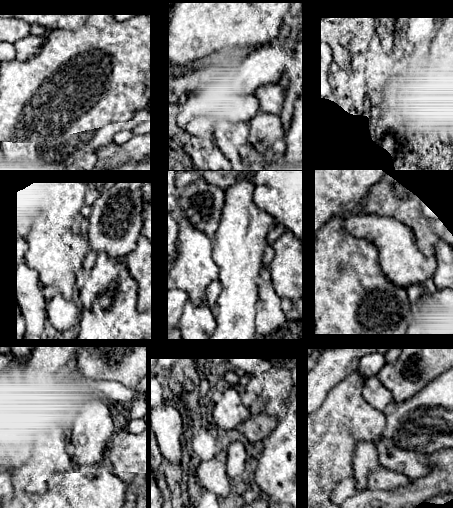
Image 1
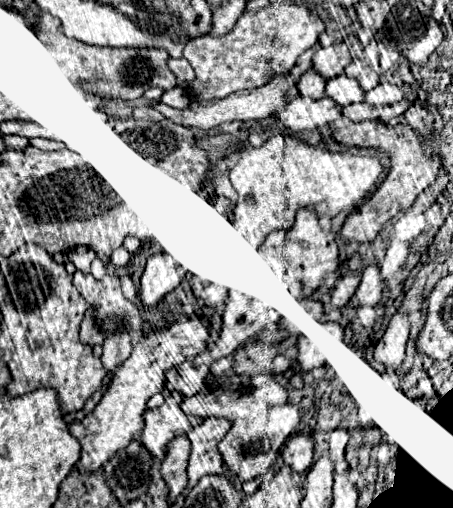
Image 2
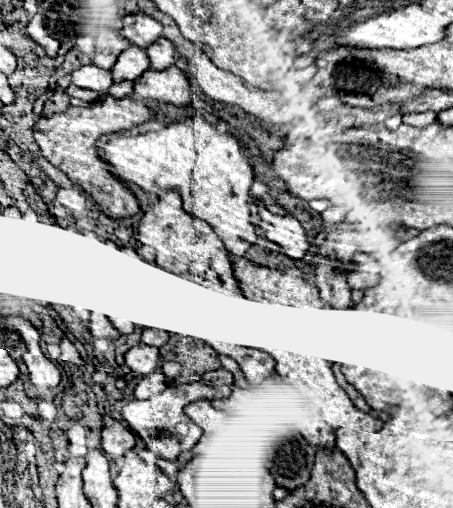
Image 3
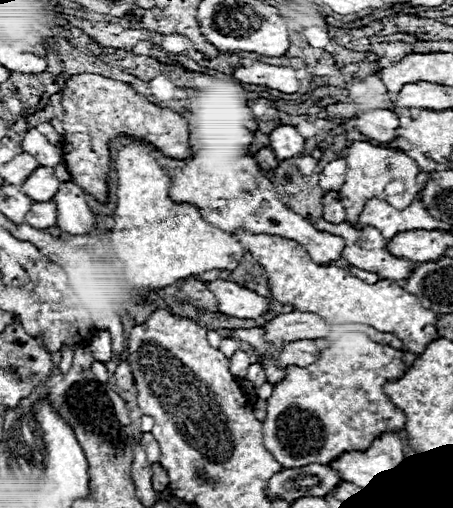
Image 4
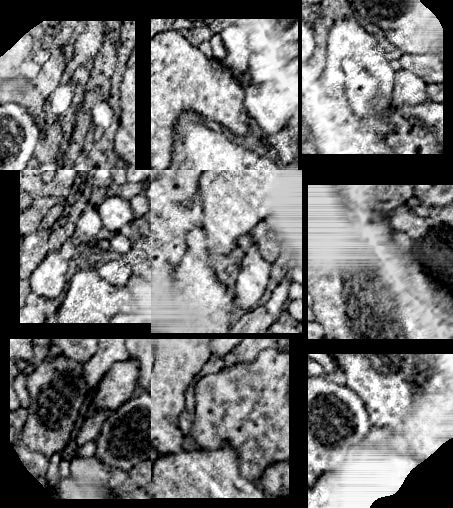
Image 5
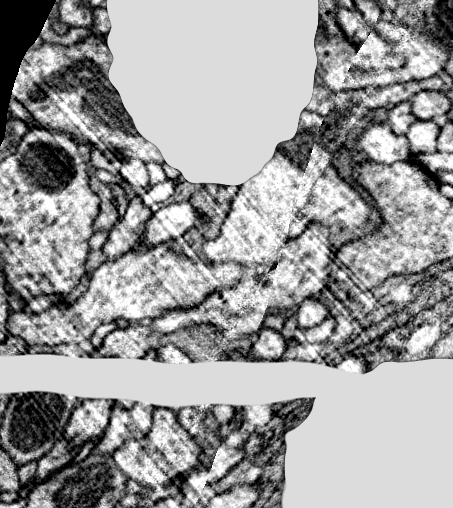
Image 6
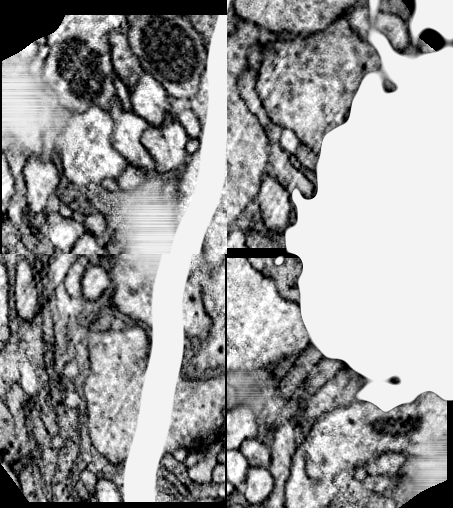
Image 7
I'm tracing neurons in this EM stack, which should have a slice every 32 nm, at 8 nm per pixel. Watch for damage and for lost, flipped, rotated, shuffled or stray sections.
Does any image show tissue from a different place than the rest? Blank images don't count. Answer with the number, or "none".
none

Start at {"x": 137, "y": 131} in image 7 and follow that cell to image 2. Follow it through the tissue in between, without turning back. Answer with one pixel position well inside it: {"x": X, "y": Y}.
{"x": 206, "y": 460}

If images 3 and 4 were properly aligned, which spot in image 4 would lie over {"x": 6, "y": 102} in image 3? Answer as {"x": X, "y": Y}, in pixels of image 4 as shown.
{"x": 38, "y": 60}

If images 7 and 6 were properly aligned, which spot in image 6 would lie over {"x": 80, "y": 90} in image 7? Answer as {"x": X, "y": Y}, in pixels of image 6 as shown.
{"x": 104, "y": 480}

